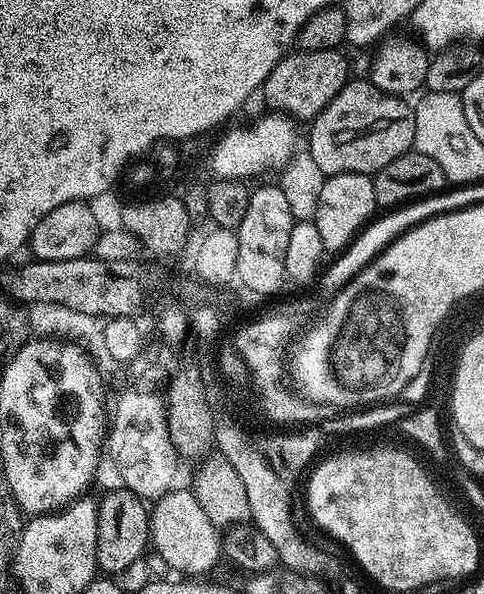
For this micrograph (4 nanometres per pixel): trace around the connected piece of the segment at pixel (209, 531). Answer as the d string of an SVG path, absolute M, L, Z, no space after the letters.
M189 488L172 490L155 500L150 514L150 539L152 549L162 556L162 561L178 575L202 575L221 558L224 553L224 541L220 530L204 515L204 507L194 498Z

